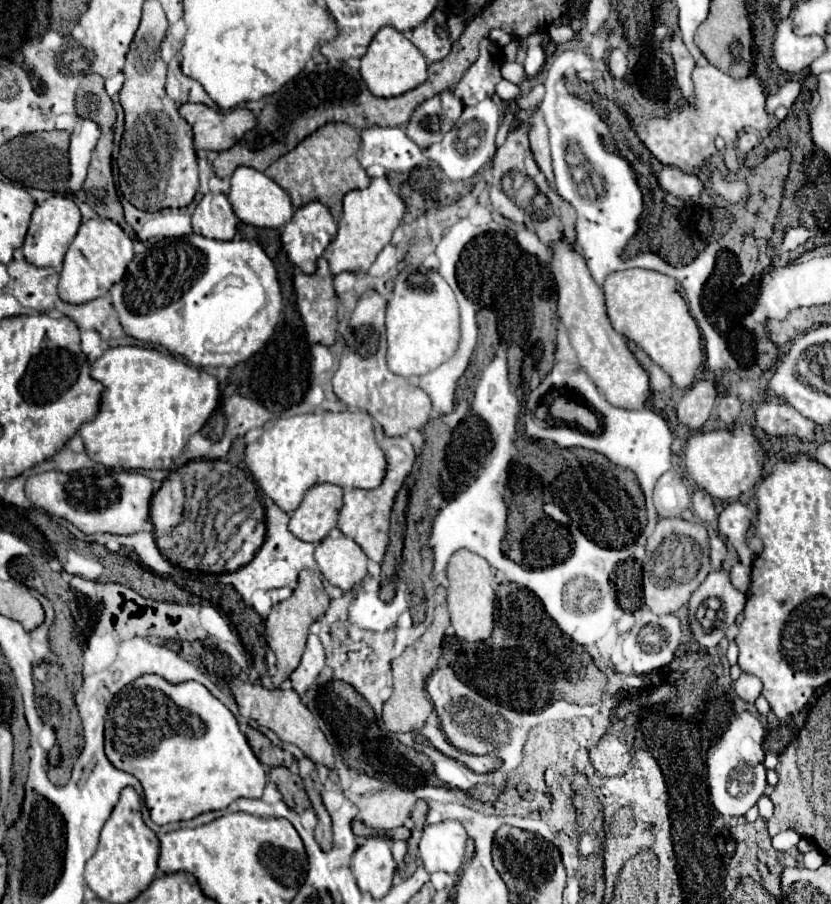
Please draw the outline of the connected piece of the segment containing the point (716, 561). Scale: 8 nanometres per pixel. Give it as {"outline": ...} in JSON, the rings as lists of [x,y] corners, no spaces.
{"outline":[[[717,536],[717,538],[711,538],[711,564],[713,564],[715,570],[721,566],[725,554],[727,554],[725,542],[723,542],[719,536]]]}

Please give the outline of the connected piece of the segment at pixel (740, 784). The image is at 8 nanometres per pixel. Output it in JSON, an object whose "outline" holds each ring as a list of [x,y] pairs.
{"outline":[[[741,712],[729,722],[723,734],[717,736],[715,742],[709,746],[705,756],[707,784],[709,784],[711,802],[719,814],[743,816],[763,796],[763,790],[767,786],[765,778],[767,770],[763,766],[765,760],[763,738],[765,738],[765,728],[761,726],[761,722],[751,712]]]}

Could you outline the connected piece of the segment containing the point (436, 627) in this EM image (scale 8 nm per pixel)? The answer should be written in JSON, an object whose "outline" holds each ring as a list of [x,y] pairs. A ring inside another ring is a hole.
{"outline":[[[437,588],[435,592],[435,618],[429,630],[409,646],[401,656],[396,656],[391,662],[393,684],[391,698],[383,706],[383,722],[391,732],[413,732],[425,726],[427,716],[433,712],[433,704],[425,690],[425,680],[437,668],[437,660],[441,656],[441,640],[445,636],[445,628],[449,626],[449,612],[445,604],[445,588]]]}

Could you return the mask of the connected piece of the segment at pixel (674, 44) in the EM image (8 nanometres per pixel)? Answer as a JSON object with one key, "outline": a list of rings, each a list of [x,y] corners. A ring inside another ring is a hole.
{"outline":[[[679,32],[673,34],[673,40],[669,44],[669,50],[671,50],[671,56],[675,60],[675,78],[677,78],[677,86],[683,94],[683,98],[687,102],[691,102],[693,98],[693,80],[691,80],[691,72],[695,68],[695,60],[693,56],[689,54],[689,50],[685,48]]]}

